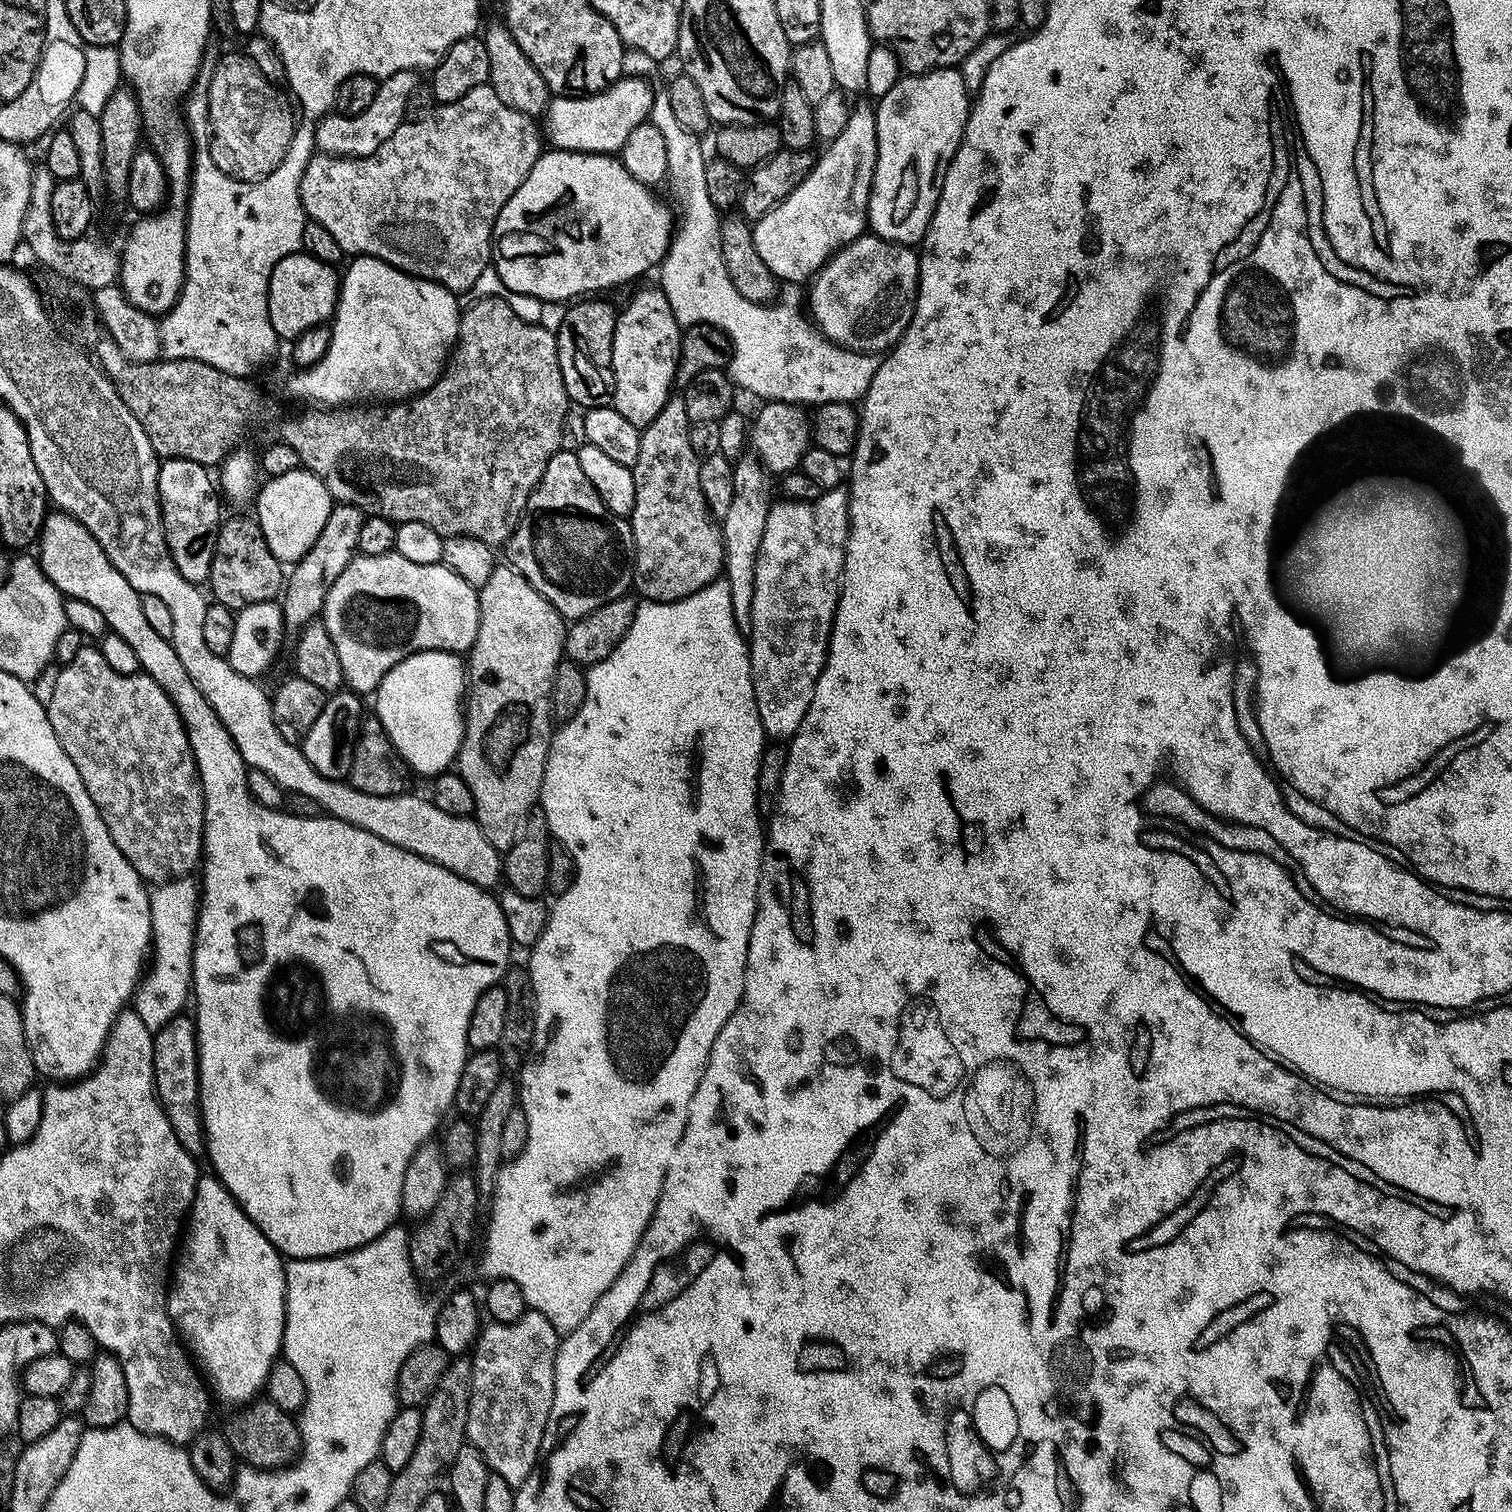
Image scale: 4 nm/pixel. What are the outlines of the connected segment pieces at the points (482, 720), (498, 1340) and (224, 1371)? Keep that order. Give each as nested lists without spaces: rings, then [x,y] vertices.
[[[497,563],[496,569],[478,590],[480,625],[478,638],[466,656],[466,715],[464,740],[460,744],[458,768],[464,779],[467,795],[474,798],[474,819],[501,854],[518,839],[520,823],[531,808],[537,807],[544,777],[546,758],[550,750],[554,717],[552,714],[552,683],[554,670],[564,656],[564,617],[522,578],[518,570],[507,563]]]
[[[525,1310],[517,1320],[485,1323],[470,1353],[472,1389],[466,1418],[466,1440],[480,1451],[491,1475],[510,1482],[515,1489],[521,1488],[526,1478],[530,1478],[530,1474],[538,1468],[542,1438],[546,1434],[546,1422],[554,1402],[556,1354],[560,1341],[561,1337],[554,1326],[550,1326],[550,1318],[546,1318],[546,1314]]]
[[[214,1174],[207,1175],[197,1179],[192,1211],[186,1217],[187,1231],[183,1233],[170,1276],[168,1313],[187,1351],[202,1369],[211,1391],[215,1395],[217,1392],[226,1403],[236,1404],[232,1406],[243,1406],[265,1391],[272,1365],[281,1355],[285,1343],[285,1261],[266,1234],[250,1222],[250,1218],[240,1209],[240,1203],[230,1194],[230,1190],[226,1190],[222,1181]]]

